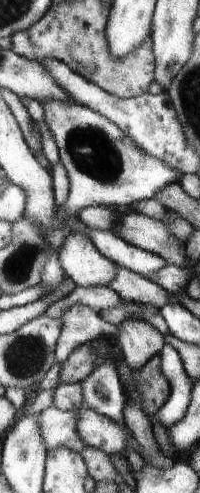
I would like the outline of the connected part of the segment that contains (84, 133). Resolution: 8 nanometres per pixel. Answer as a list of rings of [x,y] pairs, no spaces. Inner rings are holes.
[[[70,102],[43,103],[49,123],[61,153],[62,163],[71,177],[71,194],[66,206],[59,207],[59,216],[67,229],[70,214],[80,215],[90,205],[130,208],[136,202],[149,200],[165,186],[180,183],[184,175],[169,163],[147,154],[136,140],[109,117],[99,114],[84,104]]]

